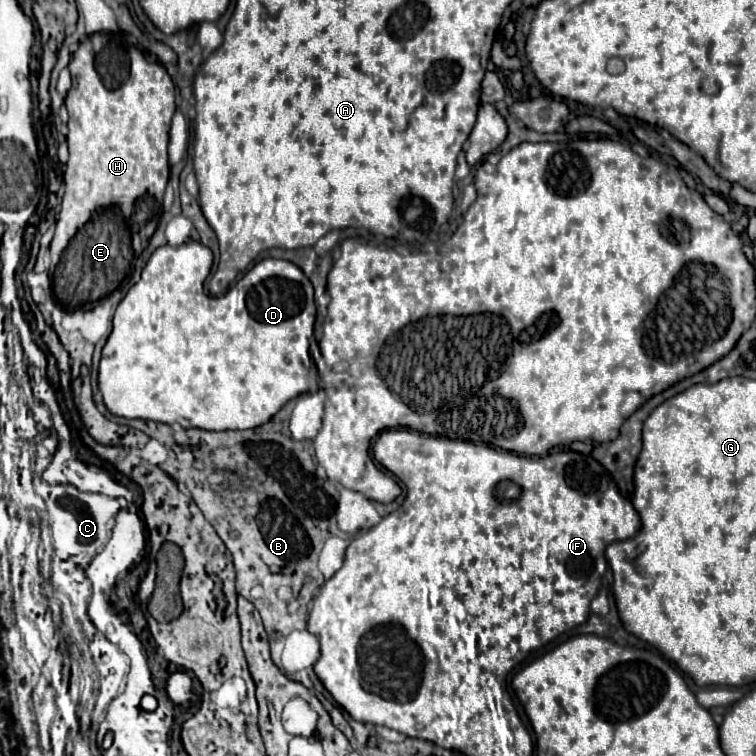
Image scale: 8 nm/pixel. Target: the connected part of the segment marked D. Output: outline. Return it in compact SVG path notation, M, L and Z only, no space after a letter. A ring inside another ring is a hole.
M190 241L180 247L158 247L150 261L146 263L142 271L142 279L130 287L126 297L120 301L116 315L114 315L114 329L102 349L102 359L100 359L100 375L98 375L98 385L100 393L104 397L104 403L110 413L126 417L126 419L148 419L148 421L158 421L158 423L180 423L184 429L188 427L198 427L198 429L212 429L212 431L226 431L226 429L252 429L262 423L266 423L286 401L302 395L302 393L314 393L318 389L317 381L308 381L310 371L315 366L308 352L310 339L313 337L314 324L316 319L316 303L314 303L314 289L310 279L302 273L302 269L290 261L284 259L262 259L258 261L248 273L241 277L230 291L222 297L206 295L204 293L204 279L208 277L212 267L212 251L202 245L200 241Z

